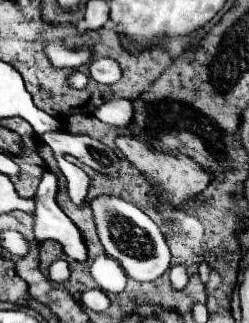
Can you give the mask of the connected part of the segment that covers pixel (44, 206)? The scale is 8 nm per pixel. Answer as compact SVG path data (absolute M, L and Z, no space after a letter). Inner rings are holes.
M51 170L43 172L35 194L35 236L37 240L57 240L71 260L87 262L87 246L81 230L67 218L55 202L57 176Z

